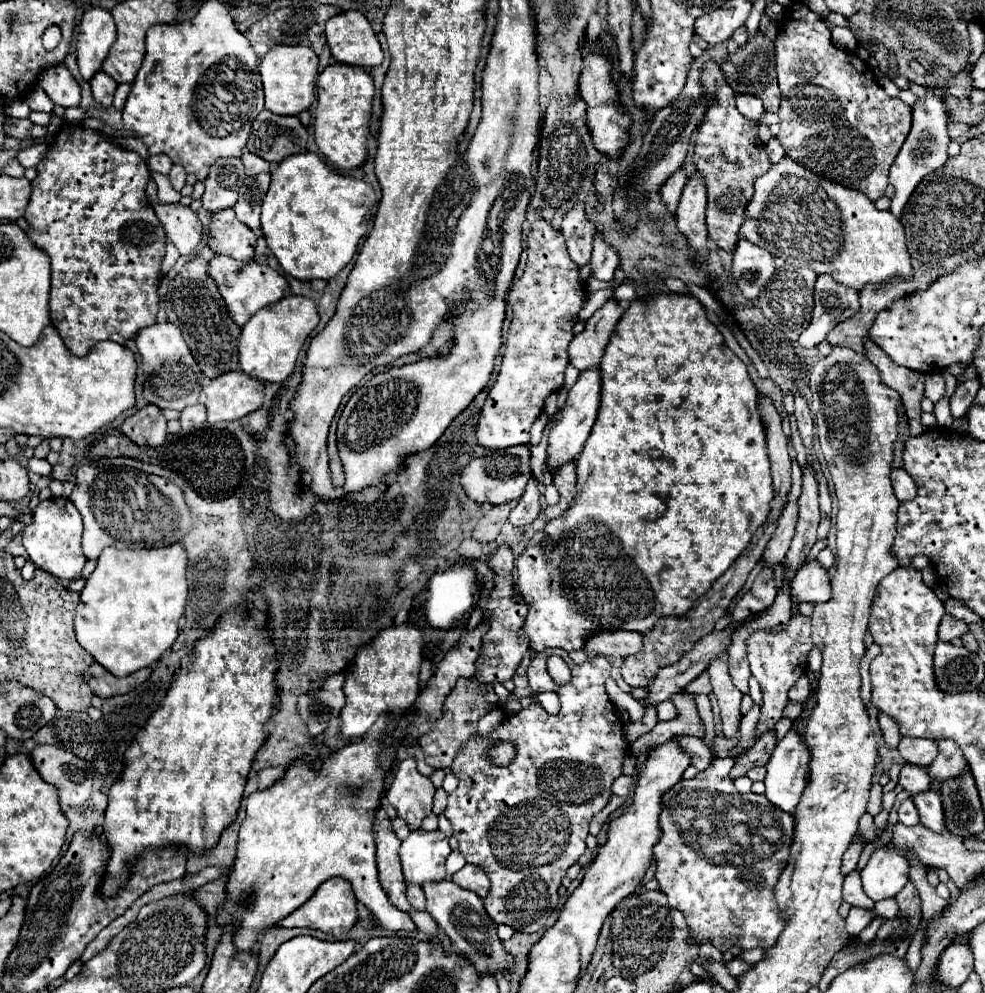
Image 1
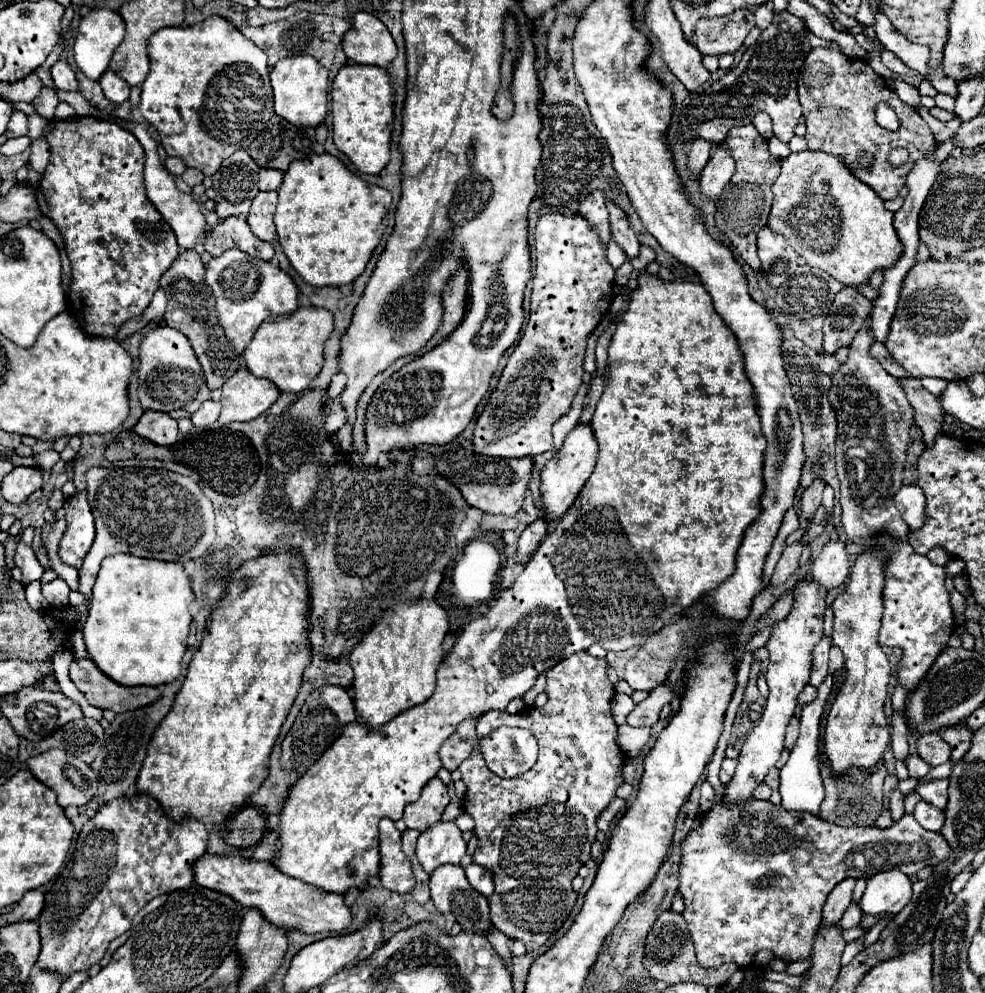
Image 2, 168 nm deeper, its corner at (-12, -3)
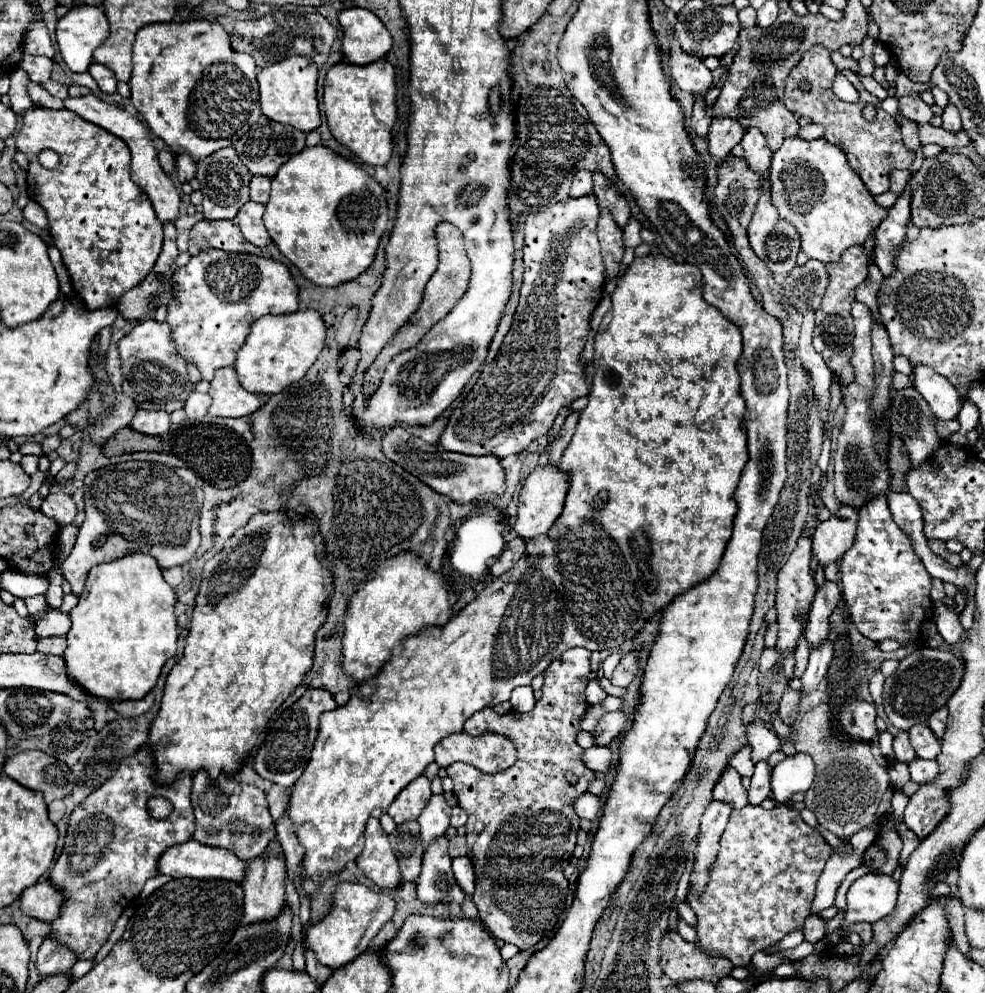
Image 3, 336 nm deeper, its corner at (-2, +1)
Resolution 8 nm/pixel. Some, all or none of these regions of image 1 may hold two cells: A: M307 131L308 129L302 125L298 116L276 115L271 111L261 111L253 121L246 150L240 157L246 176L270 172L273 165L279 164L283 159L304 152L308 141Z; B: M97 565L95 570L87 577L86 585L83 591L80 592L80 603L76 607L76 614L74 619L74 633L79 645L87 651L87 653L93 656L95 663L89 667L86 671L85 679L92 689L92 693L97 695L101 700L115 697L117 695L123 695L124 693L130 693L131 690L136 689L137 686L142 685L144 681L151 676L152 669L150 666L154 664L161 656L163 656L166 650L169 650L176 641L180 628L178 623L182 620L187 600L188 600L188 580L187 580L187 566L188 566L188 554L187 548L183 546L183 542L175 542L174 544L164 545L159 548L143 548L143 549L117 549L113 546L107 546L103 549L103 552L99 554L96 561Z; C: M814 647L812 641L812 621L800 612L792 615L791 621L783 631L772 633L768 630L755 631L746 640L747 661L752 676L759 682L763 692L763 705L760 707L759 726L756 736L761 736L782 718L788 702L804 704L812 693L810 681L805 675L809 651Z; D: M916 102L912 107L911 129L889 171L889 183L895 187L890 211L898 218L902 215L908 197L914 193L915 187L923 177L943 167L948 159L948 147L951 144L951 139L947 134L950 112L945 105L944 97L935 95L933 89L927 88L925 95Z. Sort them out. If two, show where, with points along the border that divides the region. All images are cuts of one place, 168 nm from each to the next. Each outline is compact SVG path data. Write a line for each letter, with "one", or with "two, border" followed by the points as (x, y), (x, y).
A: two, border (245, 151), (250, 151), (273, 164)
B: two, border (95, 662), (98, 662), (116, 676), (126, 676), (139, 668), (149, 667)
C: two, border (805, 676), (800, 677), (787, 691), (788, 701)
D: one

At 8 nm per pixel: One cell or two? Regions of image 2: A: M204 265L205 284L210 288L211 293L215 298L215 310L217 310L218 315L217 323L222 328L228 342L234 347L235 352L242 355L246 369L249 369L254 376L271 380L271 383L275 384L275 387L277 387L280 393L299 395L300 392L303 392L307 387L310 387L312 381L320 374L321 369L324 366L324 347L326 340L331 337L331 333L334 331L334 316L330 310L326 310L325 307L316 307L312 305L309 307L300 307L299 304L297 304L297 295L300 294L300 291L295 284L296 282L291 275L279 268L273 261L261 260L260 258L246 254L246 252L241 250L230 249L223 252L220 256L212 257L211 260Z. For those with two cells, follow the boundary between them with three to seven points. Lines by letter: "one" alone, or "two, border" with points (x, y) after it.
A: two, border (300, 307), (289, 313), (271, 315), (254, 332), (242, 354)

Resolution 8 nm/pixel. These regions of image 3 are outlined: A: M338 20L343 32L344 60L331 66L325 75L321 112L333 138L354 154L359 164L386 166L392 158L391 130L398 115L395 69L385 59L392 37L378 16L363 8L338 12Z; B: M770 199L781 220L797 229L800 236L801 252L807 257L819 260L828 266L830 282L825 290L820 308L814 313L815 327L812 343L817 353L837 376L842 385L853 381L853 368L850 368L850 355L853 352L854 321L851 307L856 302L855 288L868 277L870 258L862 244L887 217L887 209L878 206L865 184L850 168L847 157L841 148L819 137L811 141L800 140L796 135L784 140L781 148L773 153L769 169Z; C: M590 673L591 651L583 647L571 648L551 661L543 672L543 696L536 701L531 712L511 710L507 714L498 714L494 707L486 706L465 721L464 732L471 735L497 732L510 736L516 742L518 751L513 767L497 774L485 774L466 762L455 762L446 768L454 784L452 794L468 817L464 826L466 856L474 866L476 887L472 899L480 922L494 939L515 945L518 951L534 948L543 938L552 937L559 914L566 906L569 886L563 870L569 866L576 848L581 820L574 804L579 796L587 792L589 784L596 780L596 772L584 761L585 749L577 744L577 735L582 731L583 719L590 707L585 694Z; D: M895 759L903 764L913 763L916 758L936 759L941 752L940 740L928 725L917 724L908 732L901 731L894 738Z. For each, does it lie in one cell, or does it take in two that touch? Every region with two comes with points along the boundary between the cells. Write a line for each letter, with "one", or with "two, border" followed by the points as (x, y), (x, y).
A: two, border (384, 58), (370, 61), (364, 65), (344, 60)
B: two, border (861, 245), (851, 246), (838, 261), (832, 262), (828, 266)
C: one
D: two, border (908, 732), (909, 743), (912, 750), (918, 756)

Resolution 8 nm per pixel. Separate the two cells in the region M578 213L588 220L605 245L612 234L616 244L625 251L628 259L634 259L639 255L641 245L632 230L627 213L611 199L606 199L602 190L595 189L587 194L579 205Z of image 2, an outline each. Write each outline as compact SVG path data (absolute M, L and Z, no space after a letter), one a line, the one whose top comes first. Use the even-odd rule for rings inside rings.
M595 189L595 191L587 194L582 204L579 205L578 213L588 220L601 241L605 245L608 244L611 229L606 207L606 196L602 190Z
M606 199L606 207L611 234L616 240L616 244L619 244L619 247L625 251L628 259L634 259L635 256L639 255L641 245L632 230L627 213L614 204L611 199Z

